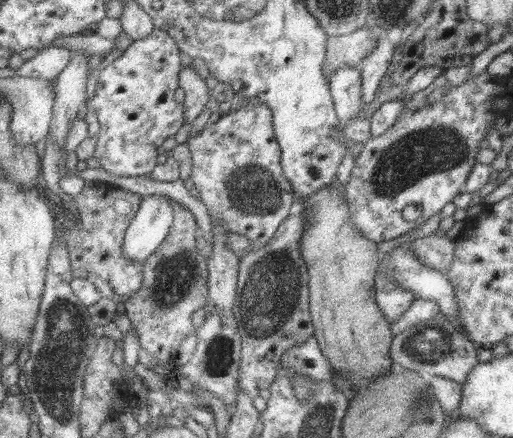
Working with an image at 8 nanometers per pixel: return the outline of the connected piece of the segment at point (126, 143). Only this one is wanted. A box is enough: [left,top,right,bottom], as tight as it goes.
[89,29,186,177]

